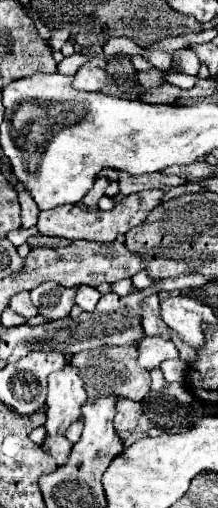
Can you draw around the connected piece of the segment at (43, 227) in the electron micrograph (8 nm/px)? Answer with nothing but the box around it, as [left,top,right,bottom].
[38,186,188,242]

